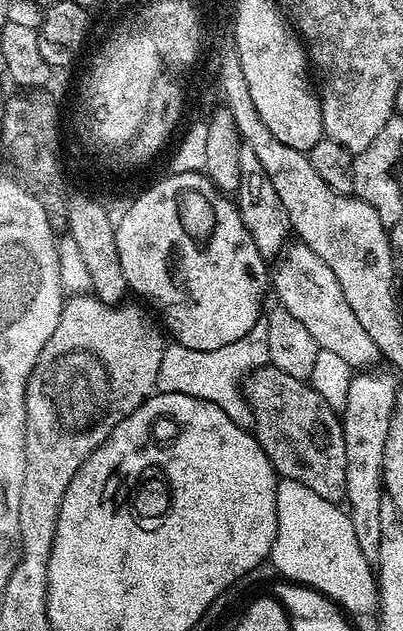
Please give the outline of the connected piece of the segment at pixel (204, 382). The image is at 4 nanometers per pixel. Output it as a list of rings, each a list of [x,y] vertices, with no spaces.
[[[260,320],[235,342],[213,351],[191,350],[176,342],[168,343],[163,349],[159,364],[156,391],[186,394],[187,397],[211,401],[241,429],[251,430],[254,424],[254,412],[245,400],[241,385],[250,372],[264,368],[270,363],[268,331],[267,322]]]

